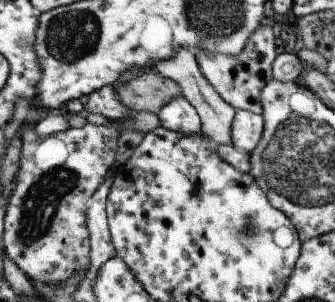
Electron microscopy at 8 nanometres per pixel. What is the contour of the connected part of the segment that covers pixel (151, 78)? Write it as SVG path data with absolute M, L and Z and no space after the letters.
M146 72L130 82L119 84L117 94L122 105L132 113L150 112L156 115L167 103L183 97L181 87L172 78L158 72Z

